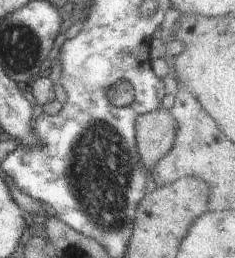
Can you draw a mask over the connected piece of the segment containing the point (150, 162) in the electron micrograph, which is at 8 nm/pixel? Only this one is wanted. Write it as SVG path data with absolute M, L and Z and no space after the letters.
M161 109L141 113L135 121L137 148L146 169L152 169L172 149L176 135L176 121L170 110Z

